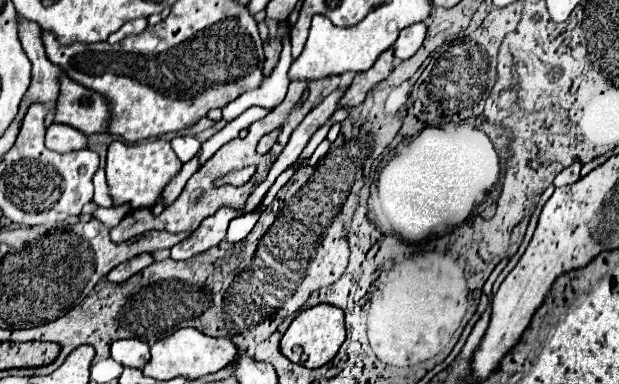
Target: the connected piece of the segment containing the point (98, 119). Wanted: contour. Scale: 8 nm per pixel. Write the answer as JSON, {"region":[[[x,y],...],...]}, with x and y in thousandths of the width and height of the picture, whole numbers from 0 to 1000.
{"region":[[[99,198],[89,318],[111,323],[134,349],[157,349],[173,339],[176,313],[179,271],[173,271],[160,240],[144,240],[131,219],[121,219],[111,198]]]}

